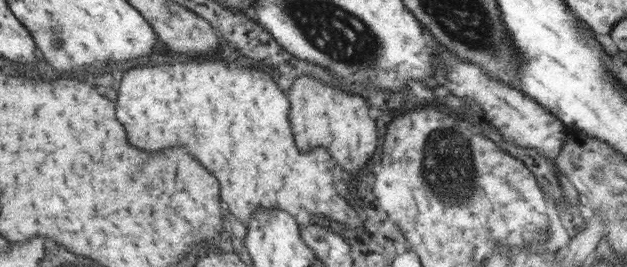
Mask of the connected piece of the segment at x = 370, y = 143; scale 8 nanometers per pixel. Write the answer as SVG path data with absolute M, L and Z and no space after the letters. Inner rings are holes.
M300 75L288 92L290 100L290 126L300 151L310 151L318 145L330 151L338 160L344 177L352 178L372 156L378 144L376 122L368 114L368 104L360 94L350 94L347 88L332 87L312 75ZM346 89L346 91L344 91Z

